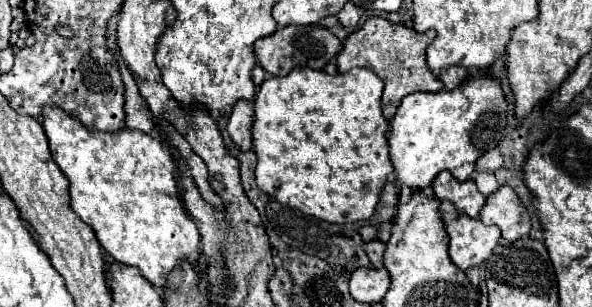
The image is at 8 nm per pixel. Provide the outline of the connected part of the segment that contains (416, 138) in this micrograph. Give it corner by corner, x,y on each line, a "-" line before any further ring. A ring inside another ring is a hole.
478,76
468,78
456,90
440,90
434,94
414,92
402,100
390,120
388,146
396,172
396,180
410,190
432,186
438,172
448,170
460,180
468,180
482,152
498,146
506,128
506,100
500,82

